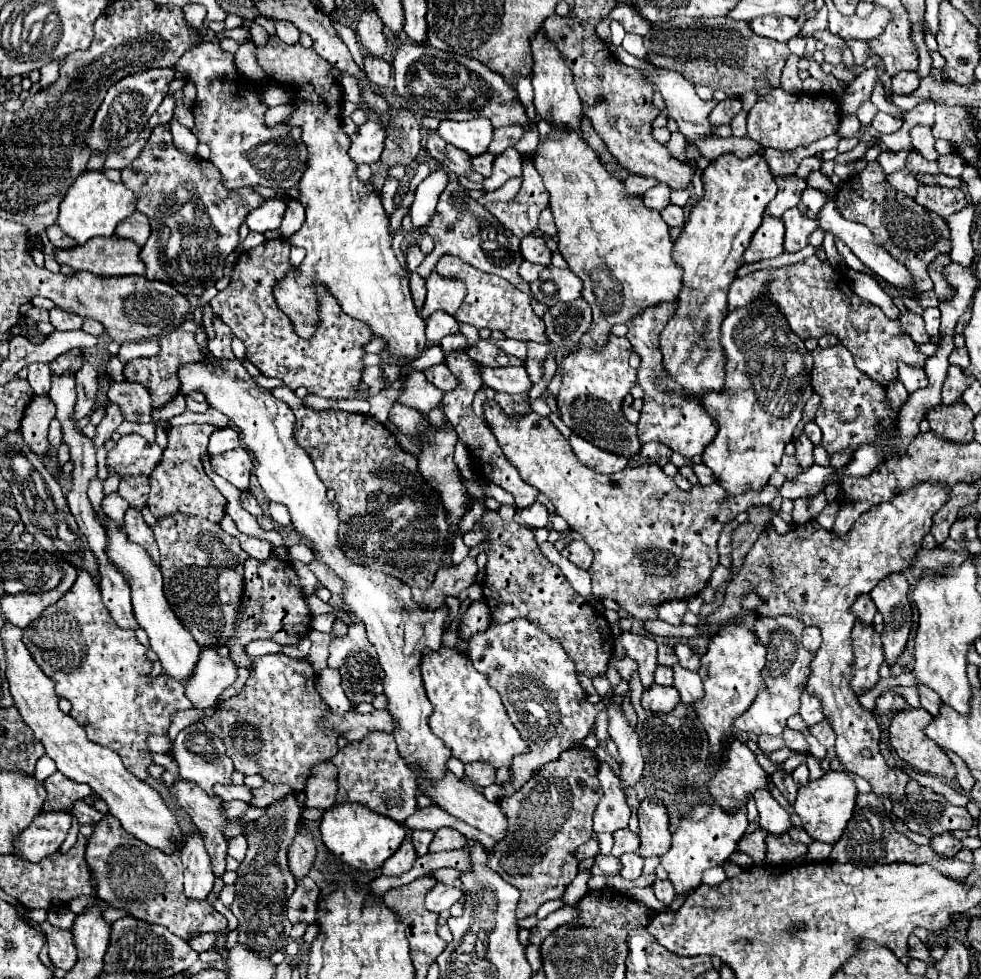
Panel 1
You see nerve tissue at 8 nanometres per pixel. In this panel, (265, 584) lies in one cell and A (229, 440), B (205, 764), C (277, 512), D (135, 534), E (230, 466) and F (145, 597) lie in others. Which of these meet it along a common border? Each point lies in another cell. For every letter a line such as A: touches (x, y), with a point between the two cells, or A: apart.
A: apart
B: apart
C: apart
D: apart
E: apart
F: apart

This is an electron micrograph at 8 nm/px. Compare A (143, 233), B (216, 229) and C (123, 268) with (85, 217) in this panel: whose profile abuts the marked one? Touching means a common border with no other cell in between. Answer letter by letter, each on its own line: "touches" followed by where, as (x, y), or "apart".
A: touches (124, 220)
B: touches (132, 191)
C: touches (95, 236)

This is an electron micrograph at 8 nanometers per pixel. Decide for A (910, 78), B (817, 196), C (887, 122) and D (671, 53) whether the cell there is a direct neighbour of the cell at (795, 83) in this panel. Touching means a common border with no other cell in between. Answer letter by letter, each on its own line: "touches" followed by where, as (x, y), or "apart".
A: apart
B: apart
C: apart
D: touches (781, 70)

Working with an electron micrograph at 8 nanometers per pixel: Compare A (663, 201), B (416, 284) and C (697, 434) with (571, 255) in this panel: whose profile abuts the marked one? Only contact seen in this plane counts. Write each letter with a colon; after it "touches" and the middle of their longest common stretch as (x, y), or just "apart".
A: touches (648, 206)
B: apart
C: touches (650, 306)

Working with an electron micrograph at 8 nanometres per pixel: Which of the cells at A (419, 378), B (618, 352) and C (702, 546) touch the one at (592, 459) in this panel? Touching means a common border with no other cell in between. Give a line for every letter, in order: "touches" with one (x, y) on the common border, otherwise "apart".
A: apart
B: touches (598, 446)
C: touches (589, 467)

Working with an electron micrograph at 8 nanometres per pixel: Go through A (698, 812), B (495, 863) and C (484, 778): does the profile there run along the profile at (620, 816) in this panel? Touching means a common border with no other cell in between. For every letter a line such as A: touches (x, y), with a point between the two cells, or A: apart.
A: apart
B: touches (599, 799)
C: apart

